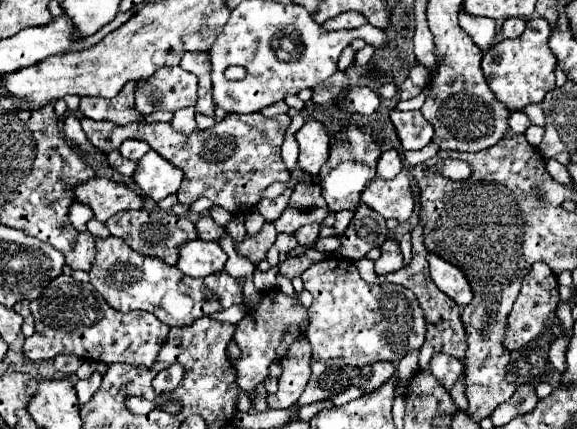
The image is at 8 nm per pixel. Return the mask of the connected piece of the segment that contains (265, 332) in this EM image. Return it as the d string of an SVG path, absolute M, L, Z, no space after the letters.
M269 290L261 296L261 302L257 308L253 308L239 324L237 324L237 332L235 332L235 342L241 348L241 358L233 362L235 370L237 370L237 378L239 378L239 386L247 392L255 390L257 384L267 380L267 372L269 366L273 362L279 362L285 354L287 348L301 336L301 320L307 318L307 310L301 306L301 302L297 302L297 294L295 296L285 296L279 290Z

